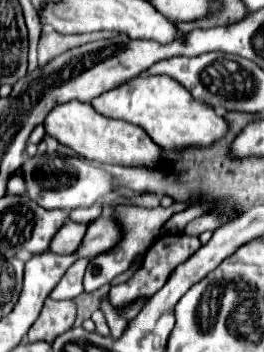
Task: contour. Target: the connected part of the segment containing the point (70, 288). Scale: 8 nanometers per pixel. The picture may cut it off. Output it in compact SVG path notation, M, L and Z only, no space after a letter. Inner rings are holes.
M81 258L75 262L63 276L63 300L71 300L83 292L83 272L89 258Z

